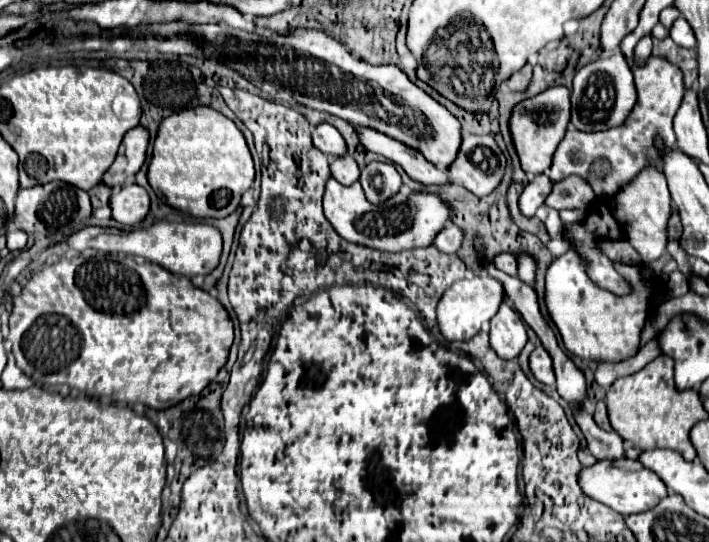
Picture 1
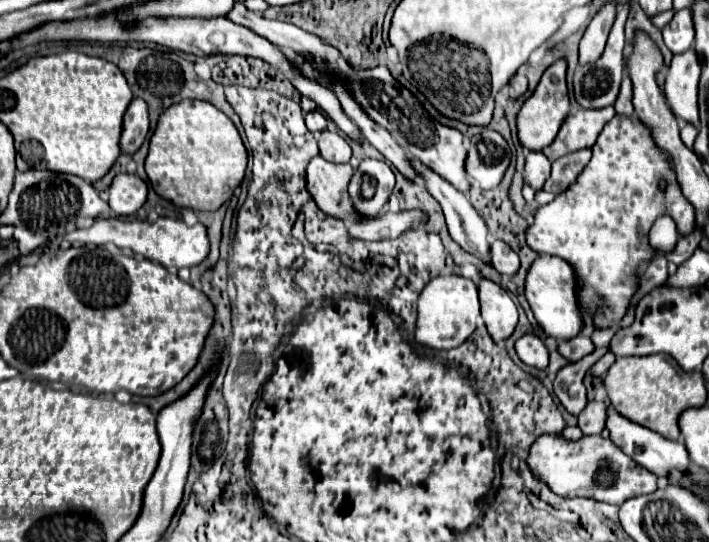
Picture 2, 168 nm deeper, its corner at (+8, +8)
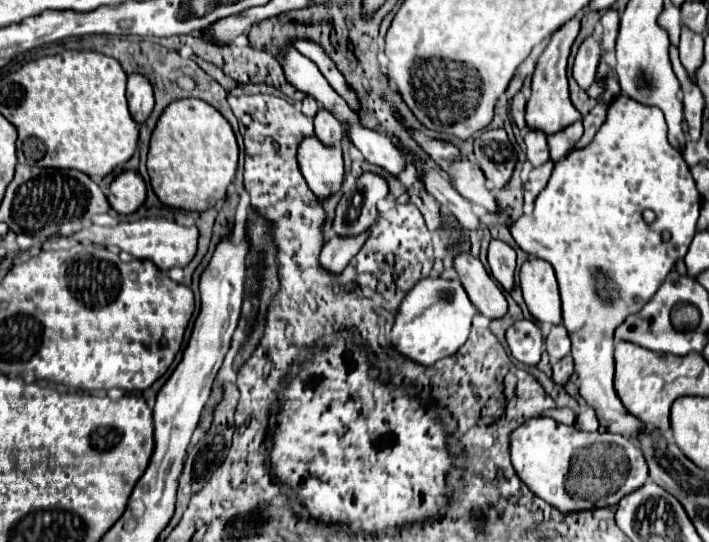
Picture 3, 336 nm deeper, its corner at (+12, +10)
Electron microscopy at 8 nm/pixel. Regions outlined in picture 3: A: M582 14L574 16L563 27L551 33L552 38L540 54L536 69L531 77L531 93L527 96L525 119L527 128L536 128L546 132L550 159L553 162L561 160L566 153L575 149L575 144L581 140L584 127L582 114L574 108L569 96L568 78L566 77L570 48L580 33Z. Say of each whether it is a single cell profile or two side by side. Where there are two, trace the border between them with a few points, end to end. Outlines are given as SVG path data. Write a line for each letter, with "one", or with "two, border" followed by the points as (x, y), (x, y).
A: two, border (581, 120), (574, 121), (548, 135)

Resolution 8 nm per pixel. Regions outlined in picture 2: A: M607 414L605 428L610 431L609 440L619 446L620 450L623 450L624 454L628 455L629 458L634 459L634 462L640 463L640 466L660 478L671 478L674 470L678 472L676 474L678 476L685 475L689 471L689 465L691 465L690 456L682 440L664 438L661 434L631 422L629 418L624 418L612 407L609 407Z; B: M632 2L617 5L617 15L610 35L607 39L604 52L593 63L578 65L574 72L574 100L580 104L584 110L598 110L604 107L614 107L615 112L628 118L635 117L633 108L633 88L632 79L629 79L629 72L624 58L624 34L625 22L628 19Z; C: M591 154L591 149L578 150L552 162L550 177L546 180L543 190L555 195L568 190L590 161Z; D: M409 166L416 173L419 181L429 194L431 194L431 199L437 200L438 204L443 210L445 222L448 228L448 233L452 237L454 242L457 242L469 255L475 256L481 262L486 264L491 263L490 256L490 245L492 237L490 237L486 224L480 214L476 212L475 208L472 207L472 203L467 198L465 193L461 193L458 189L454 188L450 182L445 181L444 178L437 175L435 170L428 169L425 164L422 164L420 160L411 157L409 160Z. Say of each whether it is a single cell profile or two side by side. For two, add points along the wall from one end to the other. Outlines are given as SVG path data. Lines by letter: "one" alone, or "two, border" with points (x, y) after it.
A: one
B: two, border (626, 68), (622, 72), (620, 87), (617, 98), (612, 104), (613, 106)
C: one
D: one

